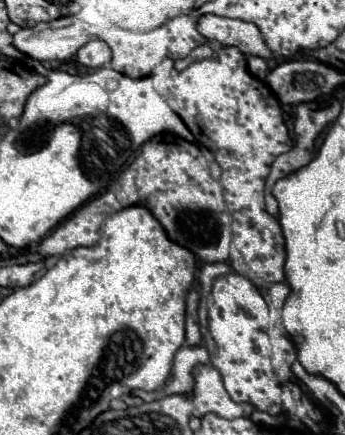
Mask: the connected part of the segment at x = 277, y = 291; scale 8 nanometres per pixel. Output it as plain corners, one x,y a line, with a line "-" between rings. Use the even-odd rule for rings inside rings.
285,283
279,285
269,285
269,295
271,295
271,303
273,305
283,305
283,301
289,295
289,287

